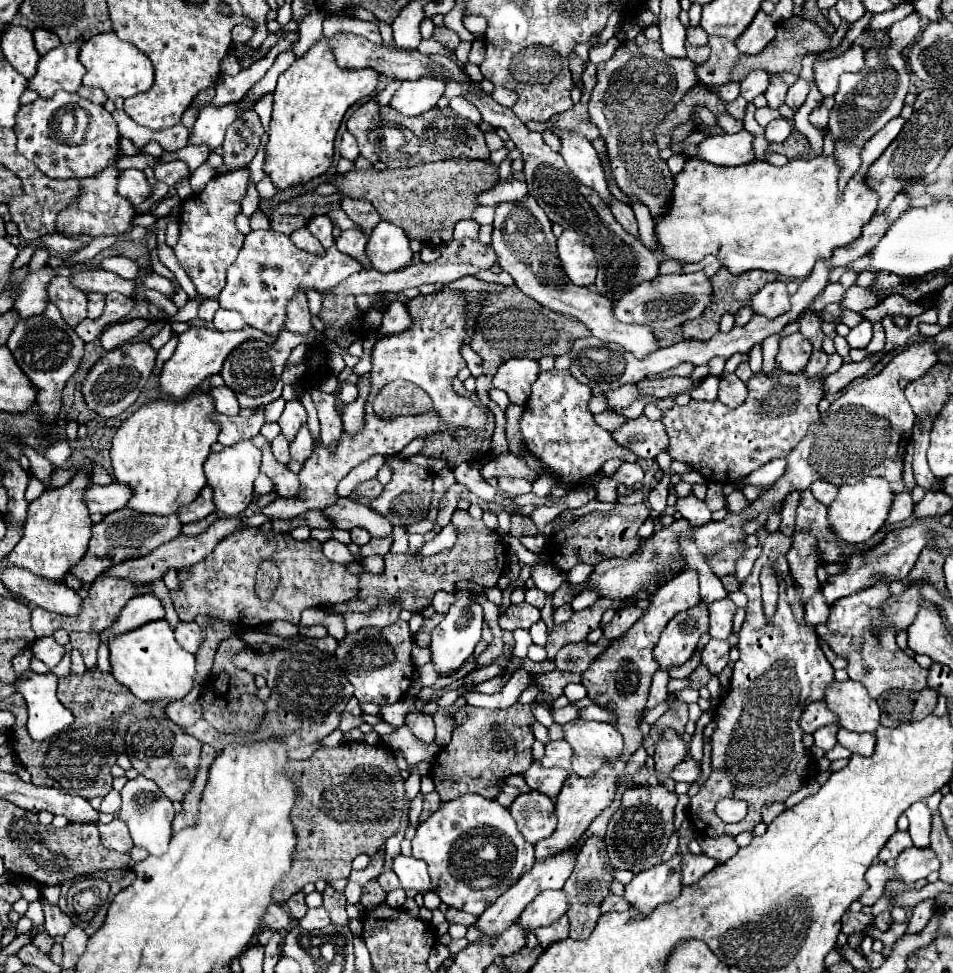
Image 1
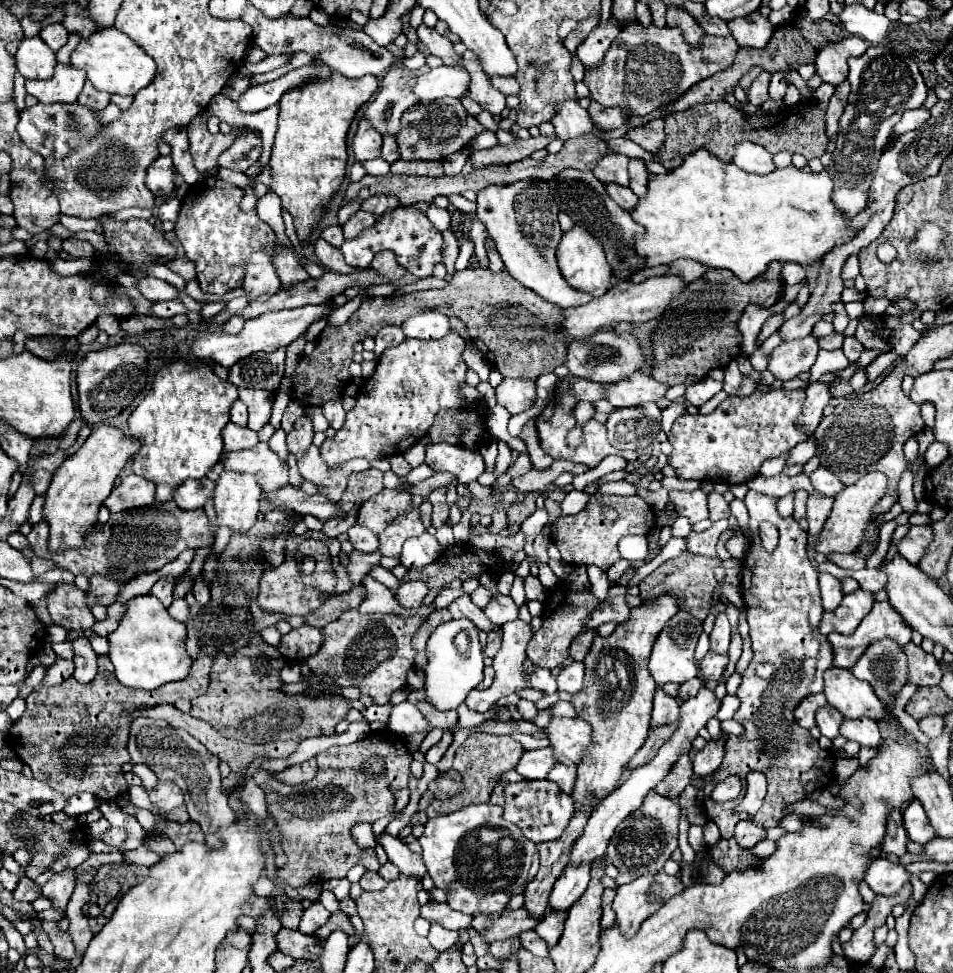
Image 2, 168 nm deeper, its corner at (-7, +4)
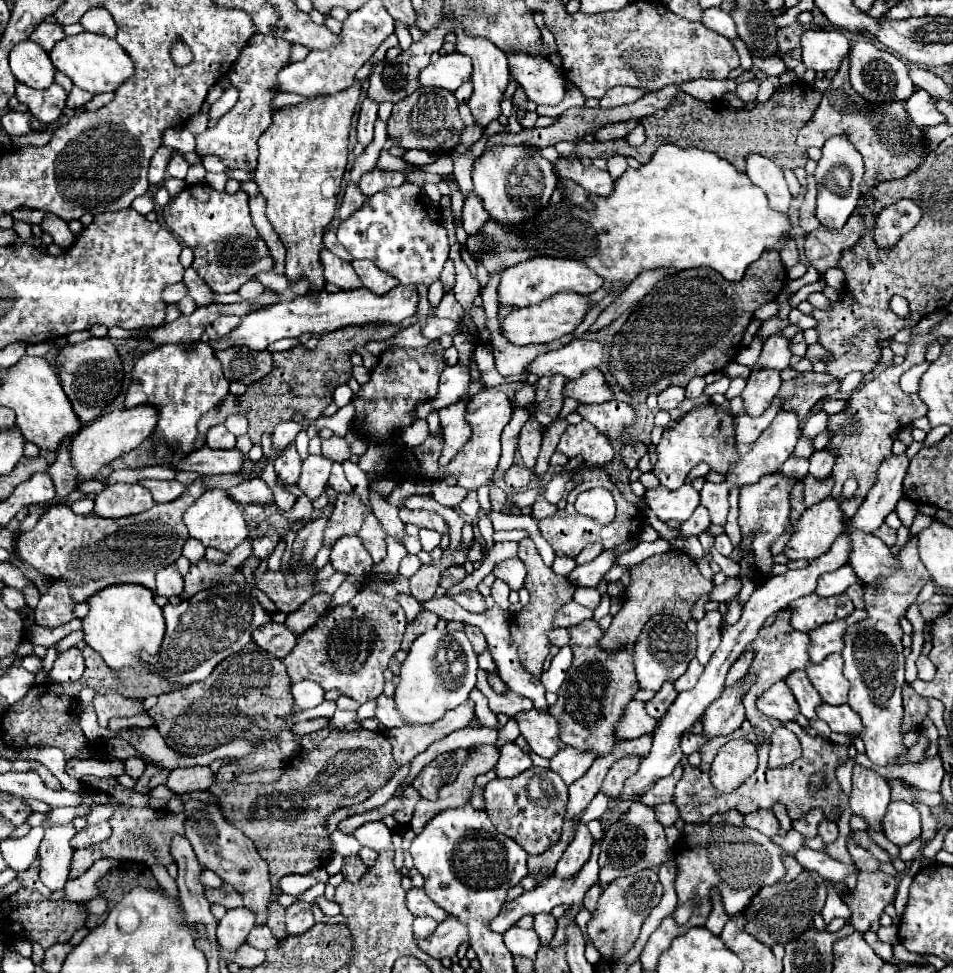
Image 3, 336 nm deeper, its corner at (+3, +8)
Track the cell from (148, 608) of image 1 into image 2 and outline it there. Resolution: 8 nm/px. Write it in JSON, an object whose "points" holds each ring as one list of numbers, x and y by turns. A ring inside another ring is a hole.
{"points":[[161,578,161,580,157,580,149,594,155,596,155,598,159,598,159,600,163,602,163,606,169,608,169,604,173,602,173,584,171,584,171,580,169,580,169,578]]}

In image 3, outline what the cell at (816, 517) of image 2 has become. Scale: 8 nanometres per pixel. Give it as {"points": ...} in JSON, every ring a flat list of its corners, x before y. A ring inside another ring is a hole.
{"points":[[807,474,803,478,803,484,805,484,805,506,809,508,809,506,829,498,831,488,833,488,833,478,829,476,829,478,819,480,819,478,813,478,811,474]]}

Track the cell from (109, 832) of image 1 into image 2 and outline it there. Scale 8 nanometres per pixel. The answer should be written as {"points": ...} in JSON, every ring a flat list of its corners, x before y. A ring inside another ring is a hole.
{"points":[[109,828,109,830,101,836,101,840,103,840,105,844,109,844,109,846,119,848,119,846,127,840,127,832,125,832,123,828]]}

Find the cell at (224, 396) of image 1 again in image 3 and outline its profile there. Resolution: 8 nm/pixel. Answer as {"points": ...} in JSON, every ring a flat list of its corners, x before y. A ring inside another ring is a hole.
{"points":[[241,414,229,416,229,418,225,420,225,426,227,426,229,432,235,434,235,436,243,436,243,434,247,434,247,418,241,416]]}

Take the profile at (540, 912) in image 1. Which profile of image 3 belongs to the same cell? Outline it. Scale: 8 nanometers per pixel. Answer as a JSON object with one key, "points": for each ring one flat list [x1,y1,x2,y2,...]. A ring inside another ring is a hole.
{"points":[[585,824,577,826,577,834,575,834,573,842,569,844,569,850,565,850,565,854,557,862,555,874,563,876,563,878,575,876,581,870,581,866,589,860,591,846,593,846,593,836,587,830,587,826]]}

